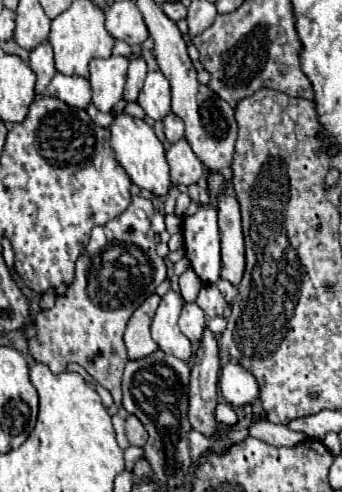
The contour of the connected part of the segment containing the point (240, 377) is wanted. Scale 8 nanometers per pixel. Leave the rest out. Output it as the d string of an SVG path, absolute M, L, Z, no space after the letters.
M233 362L221 368L219 390L233 408L253 404L259 398L259 384L255 376L249 370L241 368L241 364L233 364Z

